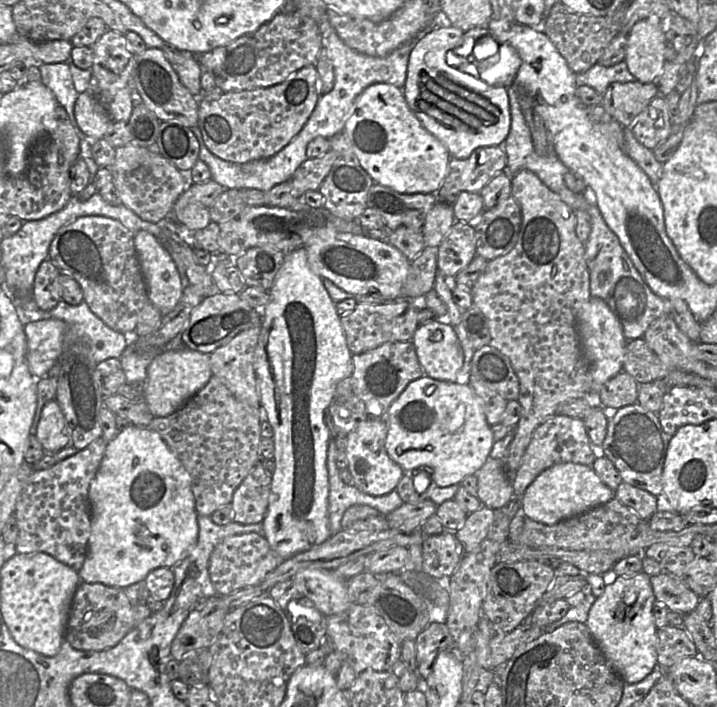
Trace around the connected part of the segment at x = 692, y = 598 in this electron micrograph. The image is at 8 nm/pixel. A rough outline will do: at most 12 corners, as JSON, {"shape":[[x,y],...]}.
{"shape":[[650,576],[656,601],[669,610],[693,612],[701,598],[680,577]]}

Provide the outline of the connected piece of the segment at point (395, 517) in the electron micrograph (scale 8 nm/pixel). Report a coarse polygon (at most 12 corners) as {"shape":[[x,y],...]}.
{"shape":[[426,499],[385,515],[390,529],[420,528],[438,506]]}

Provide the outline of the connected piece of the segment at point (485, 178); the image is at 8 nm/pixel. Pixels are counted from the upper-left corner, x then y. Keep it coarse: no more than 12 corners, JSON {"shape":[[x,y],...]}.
{"shape":[[503,146],[451,158],[435,195],[452,204],[460,192],[479,193],[506,169]]}

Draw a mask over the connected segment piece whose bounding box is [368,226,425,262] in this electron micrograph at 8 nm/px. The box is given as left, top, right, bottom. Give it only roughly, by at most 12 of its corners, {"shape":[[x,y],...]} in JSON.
{"shape":[[401,226],[368,231],[410,262],[425,246],[422,230]]}

